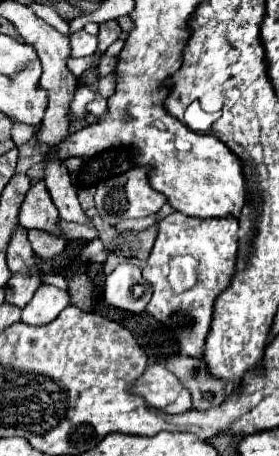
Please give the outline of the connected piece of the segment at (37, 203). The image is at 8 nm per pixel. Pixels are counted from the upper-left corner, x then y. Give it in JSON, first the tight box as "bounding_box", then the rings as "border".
{"bounding_box":[19,180,61,236],"border":[[[39,180],[37,184],[29,188],[21,204],[19,224],[23,228],[41,228],[41,230],[61,236],[61,232],[57,230],[57,220],[59,220],[59,212],[45,188],[45,182]]]}

